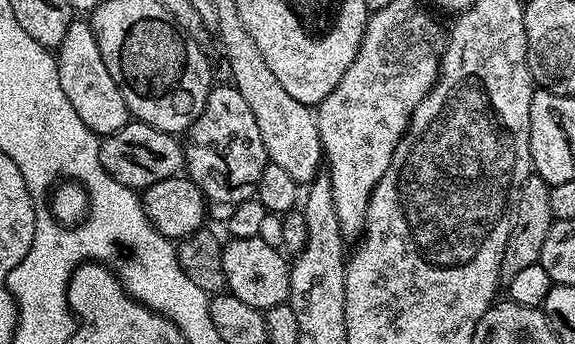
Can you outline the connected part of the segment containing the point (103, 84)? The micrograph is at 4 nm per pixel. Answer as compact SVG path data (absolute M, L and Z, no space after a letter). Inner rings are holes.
M73 19L71 26L67 26L67 34L63 34L63 42L56 48L55 55L59 86L63 86L63 94L67 94L67 102L71 102L75 114L83 118L83 126L87 126L99 138L104 138L130 123L127 102L123 102L123 94L119 94L115 78L111 78L111 74L107 74L107 66L103 66L103 54L99 54L99 42L95 42L93 26L88 19Z

